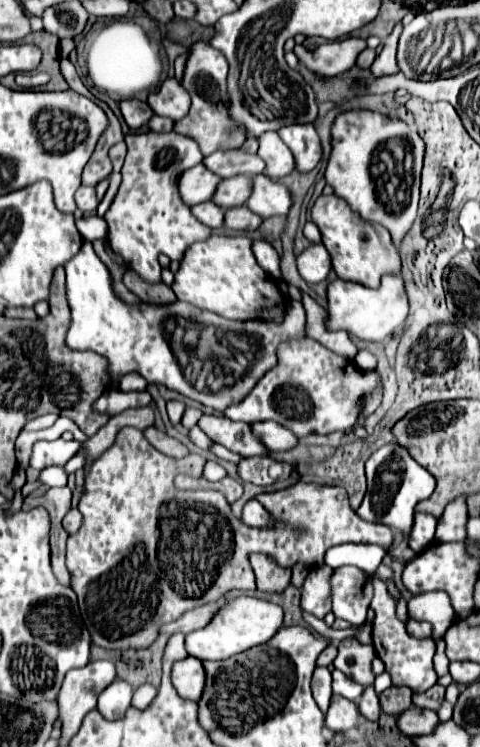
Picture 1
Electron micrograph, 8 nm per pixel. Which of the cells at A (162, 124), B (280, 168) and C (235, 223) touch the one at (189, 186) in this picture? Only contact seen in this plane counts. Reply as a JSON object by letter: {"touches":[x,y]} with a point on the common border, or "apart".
{"A":"apart","B":"apart","C":"apart"}

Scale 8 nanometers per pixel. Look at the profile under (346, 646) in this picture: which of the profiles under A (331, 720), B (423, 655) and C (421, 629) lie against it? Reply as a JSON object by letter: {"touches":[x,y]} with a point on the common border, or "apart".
{"A":"apart","B":{"touches":[374,649]},"C":"apart"}

